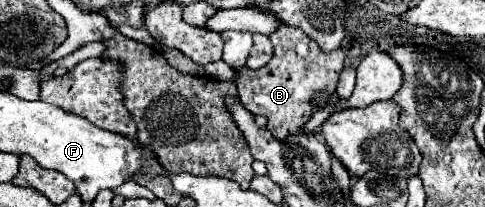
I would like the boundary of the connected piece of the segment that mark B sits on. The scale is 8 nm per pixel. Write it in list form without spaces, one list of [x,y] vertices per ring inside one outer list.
[[[280,25],[270,35],[270,41],[274,45],[274,57],[266,67],[256,71],[248,67],[234,67],[234,83],[238,87],[240,101],[250,113],[268,117],[266,127],[274,133],[274,137],[284,139],[292,133],[302,135],[304,131],[300,127],[316,111],[316,107],[312,105],[316,93],[336,89],[340,69],[344,67],[344,53],[342,49],[324,53],[320,45],[314,39],[310,39],[302,29],[290,25]]]

